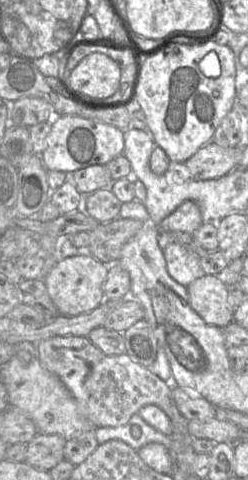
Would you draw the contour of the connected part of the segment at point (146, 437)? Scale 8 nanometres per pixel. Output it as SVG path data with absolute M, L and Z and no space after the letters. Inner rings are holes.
M138 412L125 425L97 427L95 436L99 444L109 440L121 440L137 452L149 443L161 443L171 454L171 438L148 425Z

